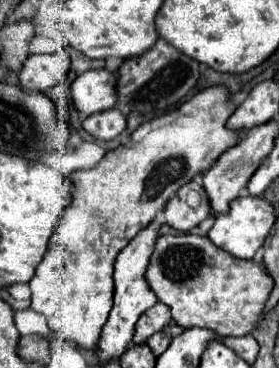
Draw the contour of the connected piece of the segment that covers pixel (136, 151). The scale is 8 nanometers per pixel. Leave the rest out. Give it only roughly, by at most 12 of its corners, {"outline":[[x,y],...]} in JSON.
{"outline":[[224,85],[68,175],[32,309],[84,349],[116,255],[240,133]]}

